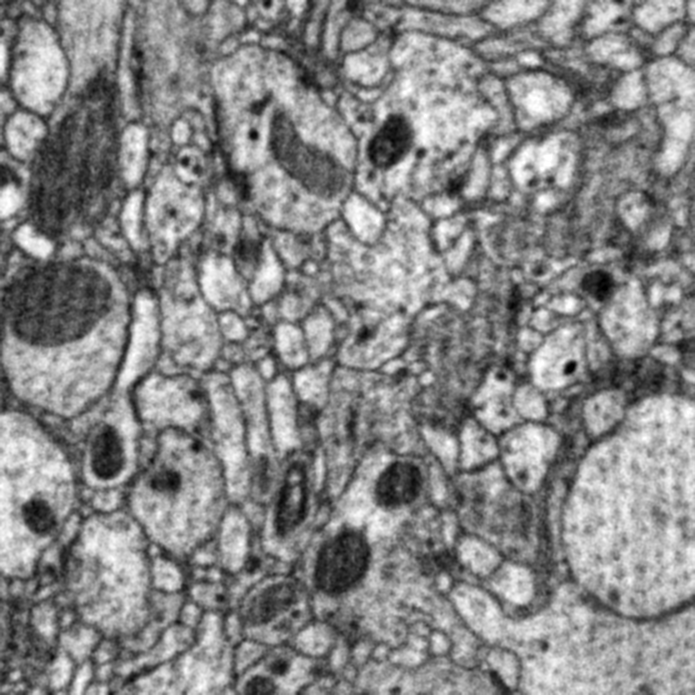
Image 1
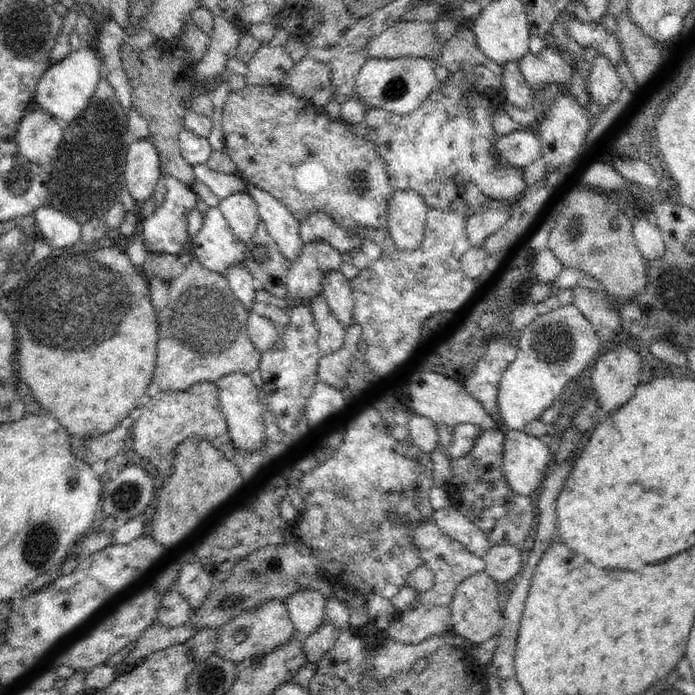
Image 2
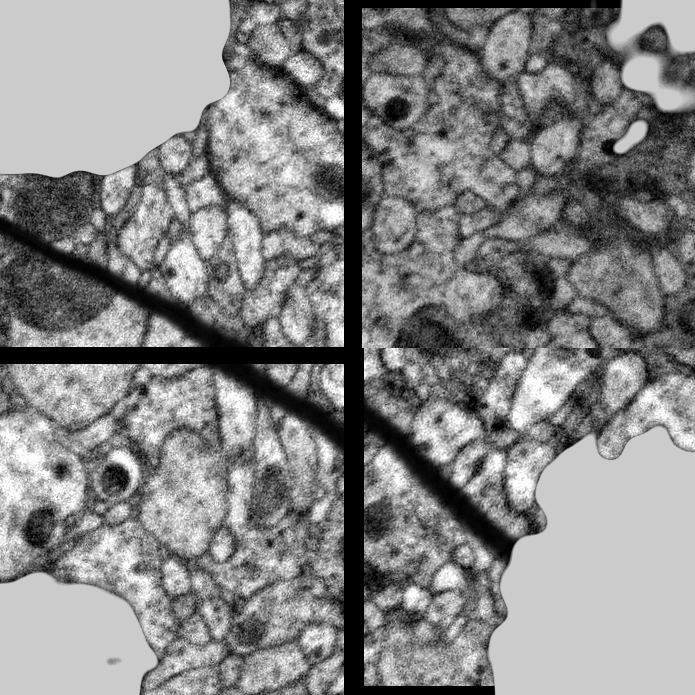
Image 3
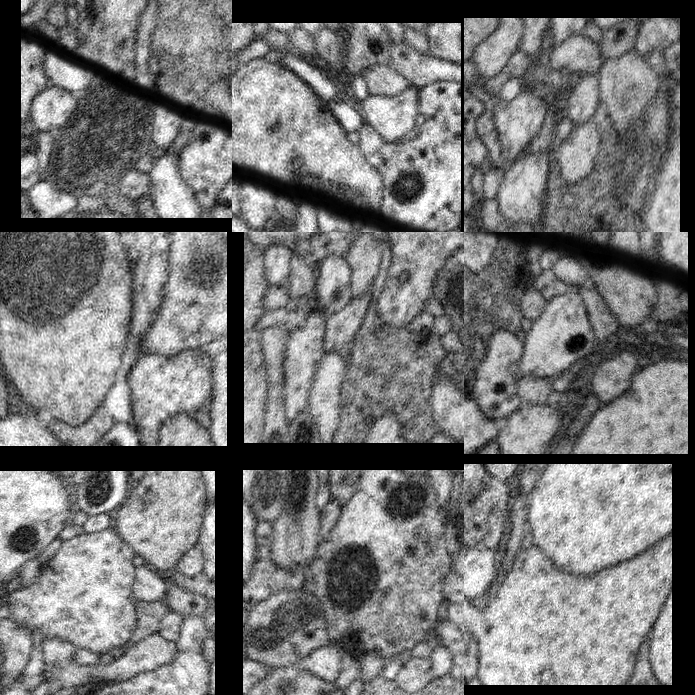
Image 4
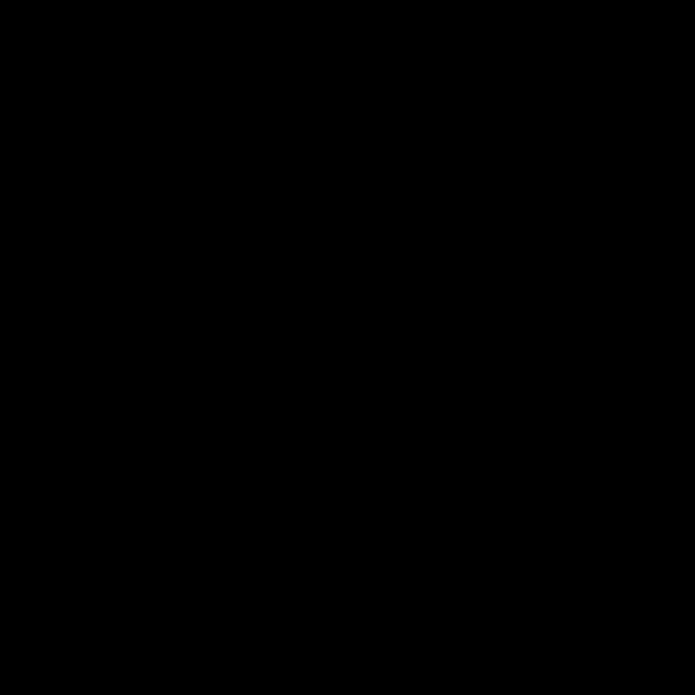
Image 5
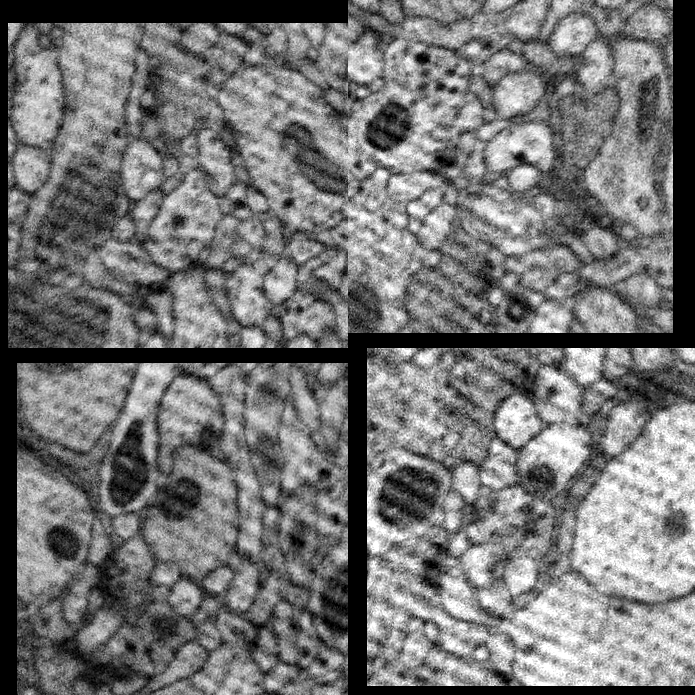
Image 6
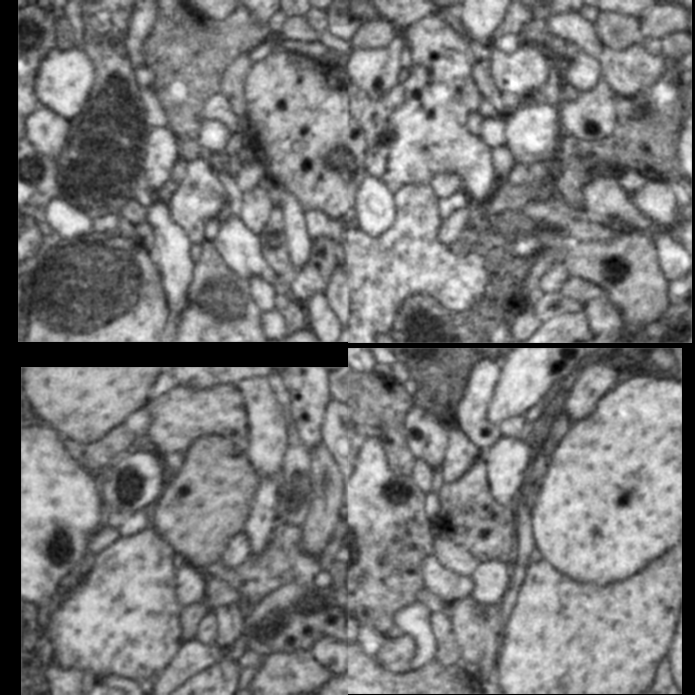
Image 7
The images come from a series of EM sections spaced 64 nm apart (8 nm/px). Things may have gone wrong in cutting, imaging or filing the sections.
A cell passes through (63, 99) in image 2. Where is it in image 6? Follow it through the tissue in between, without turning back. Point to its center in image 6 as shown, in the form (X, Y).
(38, 104)

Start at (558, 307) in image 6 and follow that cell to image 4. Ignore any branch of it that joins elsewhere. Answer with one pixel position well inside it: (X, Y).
(567, 332)

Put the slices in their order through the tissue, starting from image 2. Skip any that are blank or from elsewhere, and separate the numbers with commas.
2, 3, 7, 4, 1, 6

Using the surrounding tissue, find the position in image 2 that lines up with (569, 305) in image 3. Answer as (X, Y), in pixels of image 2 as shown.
(554, 283)

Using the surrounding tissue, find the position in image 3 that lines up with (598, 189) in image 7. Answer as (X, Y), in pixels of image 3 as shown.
(605, 210)

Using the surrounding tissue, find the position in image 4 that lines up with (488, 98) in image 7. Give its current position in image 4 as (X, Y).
(489, 147)

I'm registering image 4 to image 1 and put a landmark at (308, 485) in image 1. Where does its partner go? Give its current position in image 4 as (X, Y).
(310, 494)

